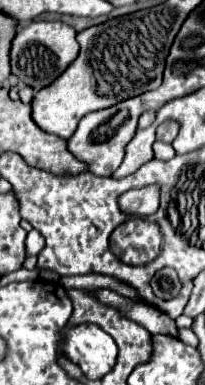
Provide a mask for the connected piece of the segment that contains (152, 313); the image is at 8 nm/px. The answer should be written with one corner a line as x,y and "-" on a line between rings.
98,289
93,292
93,295
99,303
113,305
125,317
143,325
149,333
165,333
165,335
177,337
175,321
169,319
167,313
159,313
155,307
145,305
145,303
135,303
135,301
131,301
131,299
127,299
127,297
123,297
110,289

